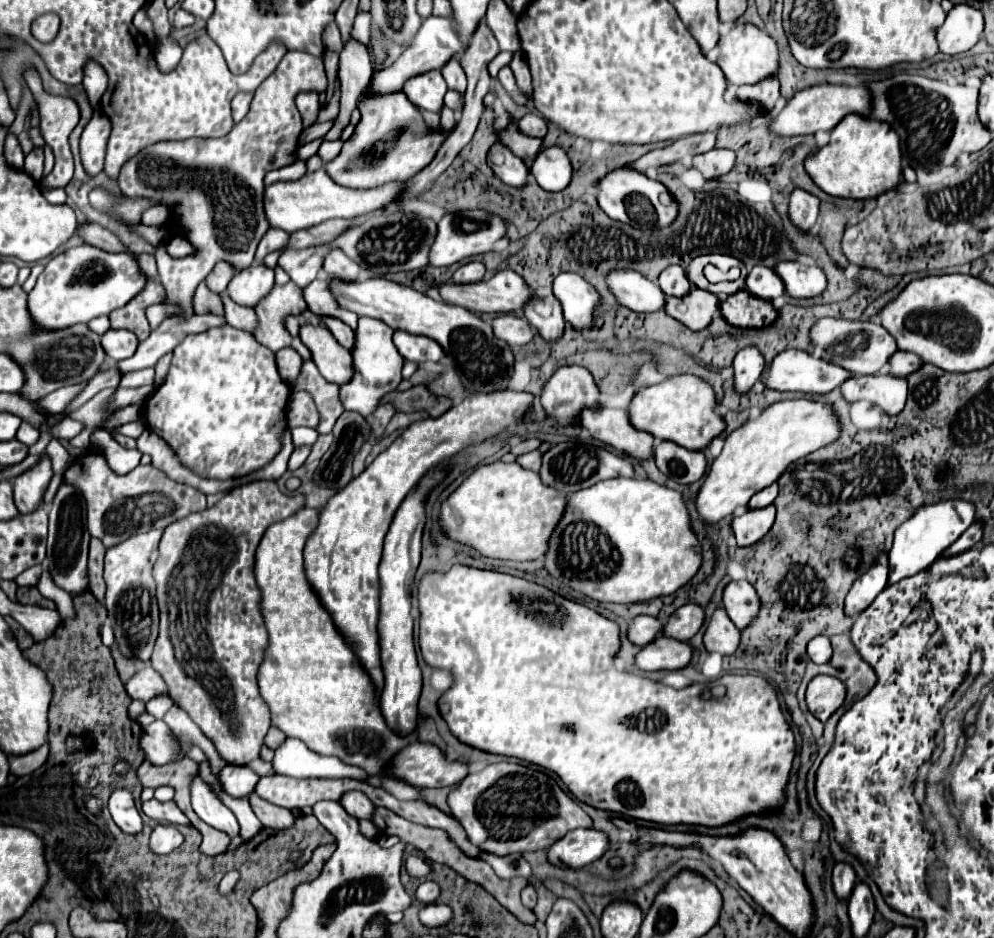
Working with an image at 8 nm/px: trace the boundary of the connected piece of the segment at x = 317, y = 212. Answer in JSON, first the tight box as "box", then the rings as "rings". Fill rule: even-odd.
{"box":[264,169,406,233],"rings":[[[318,169],[314,173],[306,173],[298,181],[274,183],[266,187],[264,207],[266,207],[266,217],[272,227],[280,227],[288,233],[294,233],[298,229],[314,227],[326,219],[356,219],[372,211],[386,209],[400,199],[404,187],[406,187],[406,181],[394,181],[394,183],[384,183],[382,187],[374,187],[374,189],[350,189],[350,187],[342,187],[334,183],[324,169]]]}

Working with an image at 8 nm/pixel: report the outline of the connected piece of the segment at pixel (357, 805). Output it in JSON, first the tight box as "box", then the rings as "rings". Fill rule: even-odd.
{"box":[342,791,374,819],"rings":[[[350,791],[342,797],[342,807],[356,819],[372,819],[372,813],[374,813],[374,805],[372,801],[360,793],[360,791]]]}

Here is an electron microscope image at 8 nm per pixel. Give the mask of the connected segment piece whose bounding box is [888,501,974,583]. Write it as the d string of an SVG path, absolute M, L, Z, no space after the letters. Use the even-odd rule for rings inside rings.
M940 501L936 505L920 507L914 517L902 523L896 531L892 551L888 555L890 575L888 583L898 583L906 577L924 571L934 563L974 521L974 505L970 501Z

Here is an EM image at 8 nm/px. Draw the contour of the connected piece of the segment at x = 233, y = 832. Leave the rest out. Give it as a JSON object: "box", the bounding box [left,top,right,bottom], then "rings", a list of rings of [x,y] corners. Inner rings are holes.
{"box":[192,777,240,837],"rings":[[[200,777],[192,781],[192,809],[210,827],[224,831],[230,837],[238,837],[240,827],[236,817],[228,807],[220,803],[220,799],[210,791],[210,787]]]}

